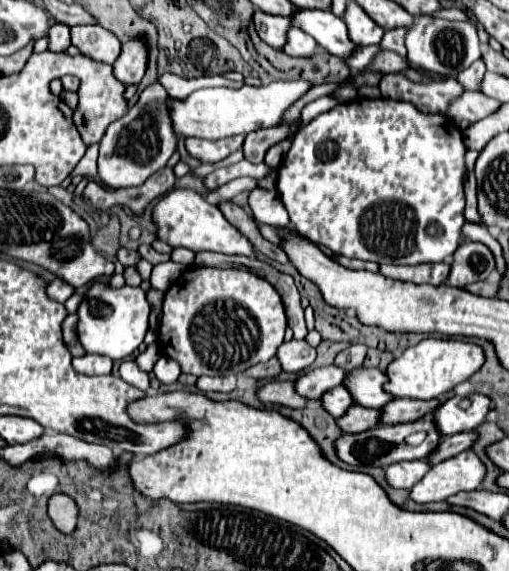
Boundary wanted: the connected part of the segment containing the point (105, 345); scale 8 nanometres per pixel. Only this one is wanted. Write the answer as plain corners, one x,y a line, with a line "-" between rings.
98,281
86,291
84,301
78,309
80,343
86,353
106,355
110,359
124,359
142,345
148,331
148,313
150,305
140,287
124,285
122,289
110,289
104,281

